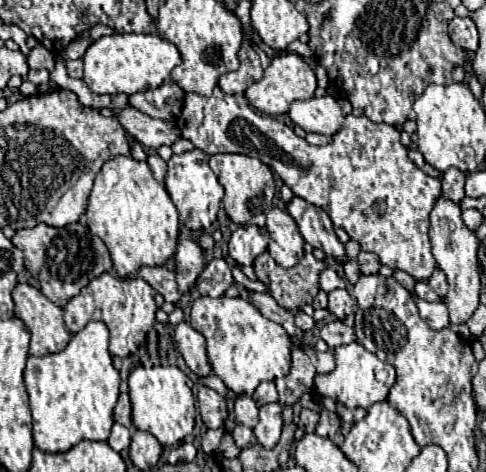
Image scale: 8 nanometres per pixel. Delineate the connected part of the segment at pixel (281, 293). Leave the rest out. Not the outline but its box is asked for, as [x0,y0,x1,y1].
[254,252,326,314]

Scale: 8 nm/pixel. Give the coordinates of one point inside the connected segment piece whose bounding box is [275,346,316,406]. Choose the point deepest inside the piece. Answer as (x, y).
(300, 378)

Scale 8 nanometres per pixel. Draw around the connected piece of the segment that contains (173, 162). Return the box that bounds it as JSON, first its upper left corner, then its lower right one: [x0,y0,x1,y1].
[164,148,224,230]

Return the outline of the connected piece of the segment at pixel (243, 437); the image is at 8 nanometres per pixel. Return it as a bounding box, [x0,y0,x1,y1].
[232,424,258,448]

